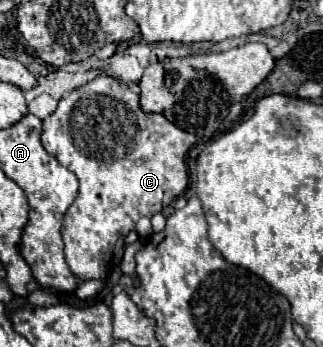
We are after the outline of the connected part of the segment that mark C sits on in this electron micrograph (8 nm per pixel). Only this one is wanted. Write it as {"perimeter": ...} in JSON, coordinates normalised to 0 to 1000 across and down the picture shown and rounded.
{"perimeter":[[[310,216],[186,285],[180,314],[130,349],[130,418],[149,447],[173,452],[180,470],[217,487],[248,522],[241,568],[204,608],[192,643],[204,758],[248,810],[328,804],[365,683],[396,677],[433,625],[495,614],[576,545],[582,493],[570,458],[601,412],[607,389],[545,372],[508,331],[446,326],[427,303],[427,274],[334,216]]]}

